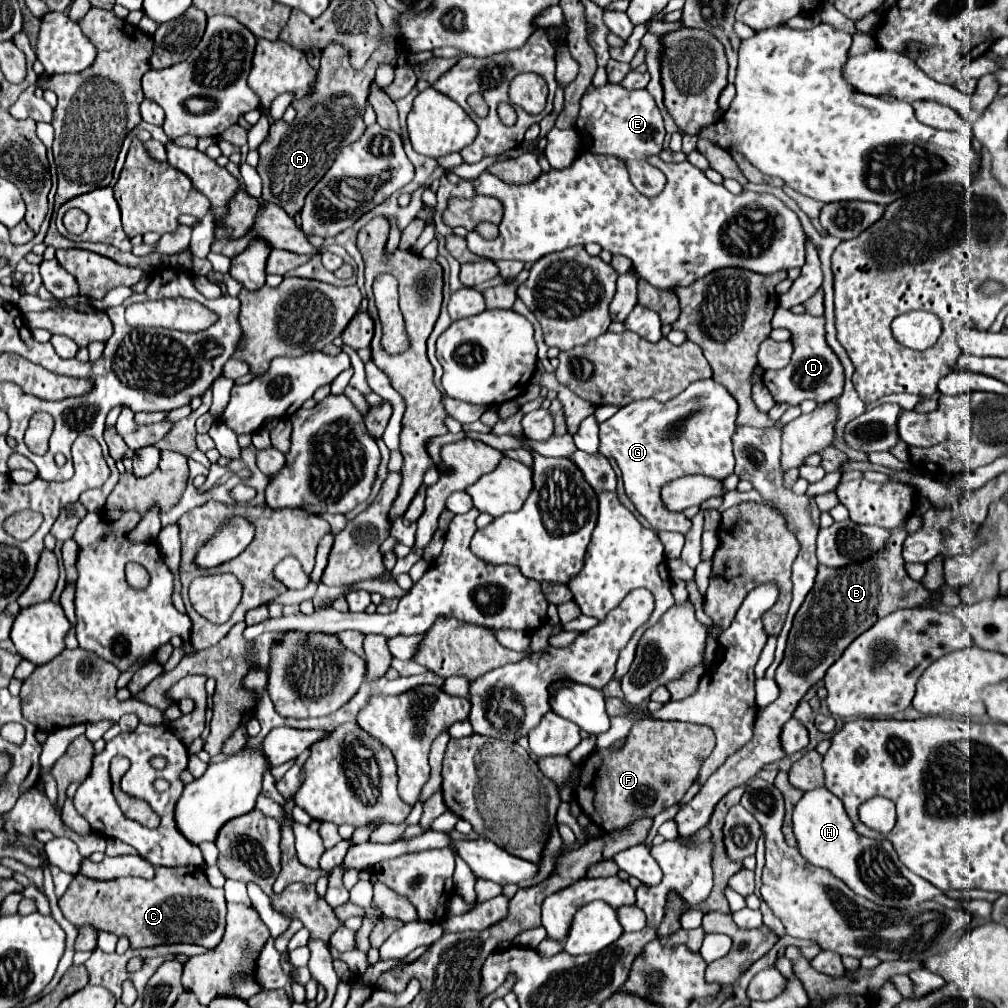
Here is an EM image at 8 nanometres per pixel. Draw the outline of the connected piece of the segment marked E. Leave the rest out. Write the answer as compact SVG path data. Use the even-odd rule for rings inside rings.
M606 84L592 92L586 92L580 100L580 112L576 120L582 146L594 154L612 154L626 162L632 184L644 196L656 196L666 184L666 176L646 162L646 156L660 154L664 142L662 114L648 90L626 90L616 84Z

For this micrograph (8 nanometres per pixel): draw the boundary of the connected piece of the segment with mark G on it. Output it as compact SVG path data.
M708 378L692 382L682 394L678 394L668 402L656 402L656 400L632 402L600 424L600 454L612 456L616 460L616 464L622 470L622 480L628 498L634 502L638 512L652 524L656 532L678 532L684 536L692 526L692 522L684 514L666 512L664 502L660 498L660 488L664 484L688 474L706 474L723 480L734 470L732 434L736 430L736 414L738 414L738 402L730 396L730 392L722 384Z

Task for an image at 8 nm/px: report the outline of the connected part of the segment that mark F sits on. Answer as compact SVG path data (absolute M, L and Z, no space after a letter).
M642 718L638 720L630 734L628 742L622 750L612 752L610 748L600 750L592 754L582 766L580 766L580 778L574 782L574 792L578 798L578 804L582 812L592 818L596 826L602 830L618 830L624 828L640 818L654 818L664 808L676 804L682 800L690 784L696 780L702 762L710 756L714 748L714 734L708 726L696 726L690 722L664 722L654 718Z

